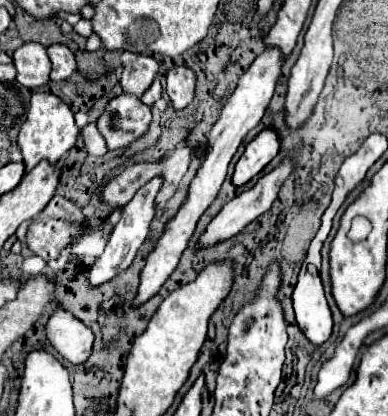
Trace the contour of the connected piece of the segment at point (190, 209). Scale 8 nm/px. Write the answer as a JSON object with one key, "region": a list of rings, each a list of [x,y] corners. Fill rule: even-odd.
{"region":[[[268,48],[266,52],[262,52],[252,64],[248,70],[244,70],[244,74],[240,76],[238,80],[238,86],[234,88],[234,92],[228,96],[226,104],[222,106],[220,110],[220,116],[218,120],[214,122],[214,126],[210,128],[210,132],[206,134],[208,138],[208,144],[206,144],[206,152],[204,152],[204,158],[200,162],[200,168],[196,172],[196,176],[192,178],[190,186],[188,186],[188,194],[180,206],[180,210],[176,212],[176,216],[164,226],[164,232],[162,236],[158,238],[154,250],[148,254],[146,258],[146,266],[142,268],[140,272],[140,286],[138,286],[138,292],[132,300],[132,306],[138,308],[142,306],[144,302],[148,302],[152,296],[158,294],[158,290],[162,288],[162,284],[170,278],[170,274],[176,270],[178,262],[180,262],[180,256],[182,252],[188,248],[188,242],[196,230],[196,222],[198,218],[208,210],[208,206],[214,202],[224,178],[226,178],[226,170],[228,170],[228,164],[232,160],[232,156],[236,154],[242,138],[262,120],[266,108],[268,108],[268,102],[274,94],[274,88],[276,88],[276,82],[280,78],[280,68],[282,68],[282,62],[284,62],[284,56],[280,50],[276,48]]]}

